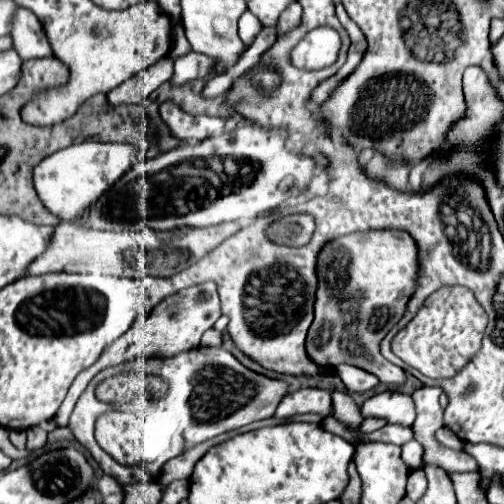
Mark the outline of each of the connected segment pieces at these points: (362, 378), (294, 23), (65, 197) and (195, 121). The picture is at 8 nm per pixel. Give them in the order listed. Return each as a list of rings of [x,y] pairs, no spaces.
[[[340,364],[334,370],[342,378],[342,382],[346,384],[346,388],[352,390],[352,392],[372,390],[372,388],[376,388],[380,384],[380,380],[374,374],[358,368],[358,366],[352,366],[352,364]]]
[[[292,2],[278,18],[278,26],[276,26],[276,36],[284,36],[288,32],[292,32],[294,28],[298,28],[302,24],[302,6],[298,2]]]
[[[96,140],[72,144],[44,158],[36,166],[34,170],[36,192],[52,214],[56,214],[64,222],[72,222],[76,218],[82,218],[88,206],[94,204],[116,180],[120,180],[126,170],[130,170],[132,160],[124,160],[124,158],[126,154],[118,156],[118,144],[96,142]]]
[[[176,104],[160,106],[162,120],[170,126],[172,134],[180,140],[206,140],[224,130],[226,118],[206,118],[206,116],[190,116],[180,110]]]

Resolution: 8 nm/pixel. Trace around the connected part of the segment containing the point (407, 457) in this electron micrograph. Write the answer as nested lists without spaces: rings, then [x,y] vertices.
[[[415,439],[406,442],[406,444],[402,446],[402,458],[404,458],[404,462],[408,462],[414,470],[423,469],[423,453],[424,449],[422,445],[418,444]]]

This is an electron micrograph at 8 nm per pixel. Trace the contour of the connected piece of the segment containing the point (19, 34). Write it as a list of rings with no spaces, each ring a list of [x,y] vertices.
[[[20,8],[20,14],[16,14],[16,26],[12,26],[10,36],[14,40],[14,50],[24,60],[52,56],[52,46],[46,38],[46,32],[30,10]]]

